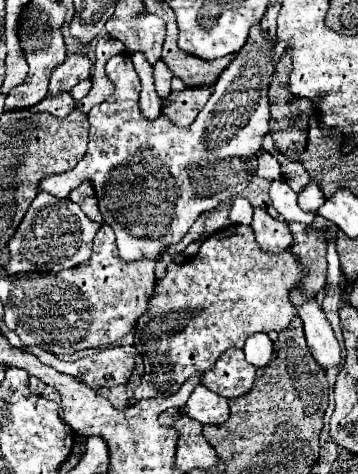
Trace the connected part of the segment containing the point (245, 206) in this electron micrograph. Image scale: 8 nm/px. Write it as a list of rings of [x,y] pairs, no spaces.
[[[236,198],[230,206],[230,222],[232,224],[250,224],[252,222],[252,204],[246,198]]]

